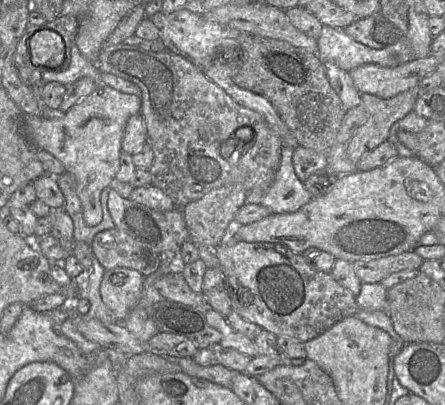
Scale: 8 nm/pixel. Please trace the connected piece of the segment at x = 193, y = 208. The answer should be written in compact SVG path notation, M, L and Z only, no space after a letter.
M242 184L223 185L185 205L181 210L189 239L199 247L218 247L229 223L246 204L246 197L247 190Z

